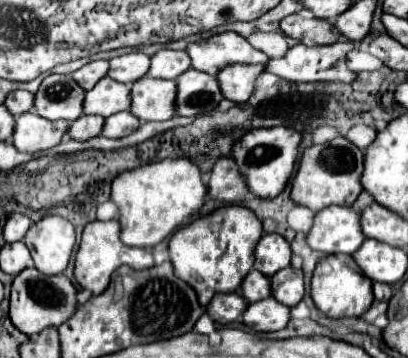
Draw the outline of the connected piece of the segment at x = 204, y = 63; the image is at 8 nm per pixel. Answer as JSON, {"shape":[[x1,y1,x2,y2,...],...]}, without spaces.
{"shape":[[220,32,206,40,190,42,186,46,186,54,192,60,192,68,216,74,228,64,266,64,268,56,254,46,250,46,240,34,236,32]]}

